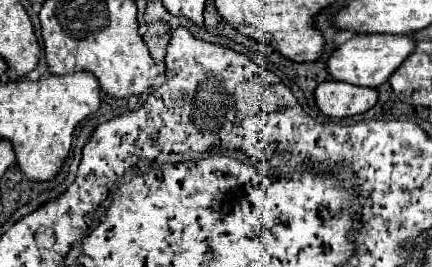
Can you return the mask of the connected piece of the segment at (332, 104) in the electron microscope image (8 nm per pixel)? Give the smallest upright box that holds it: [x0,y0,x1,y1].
[315,81,377,117]

